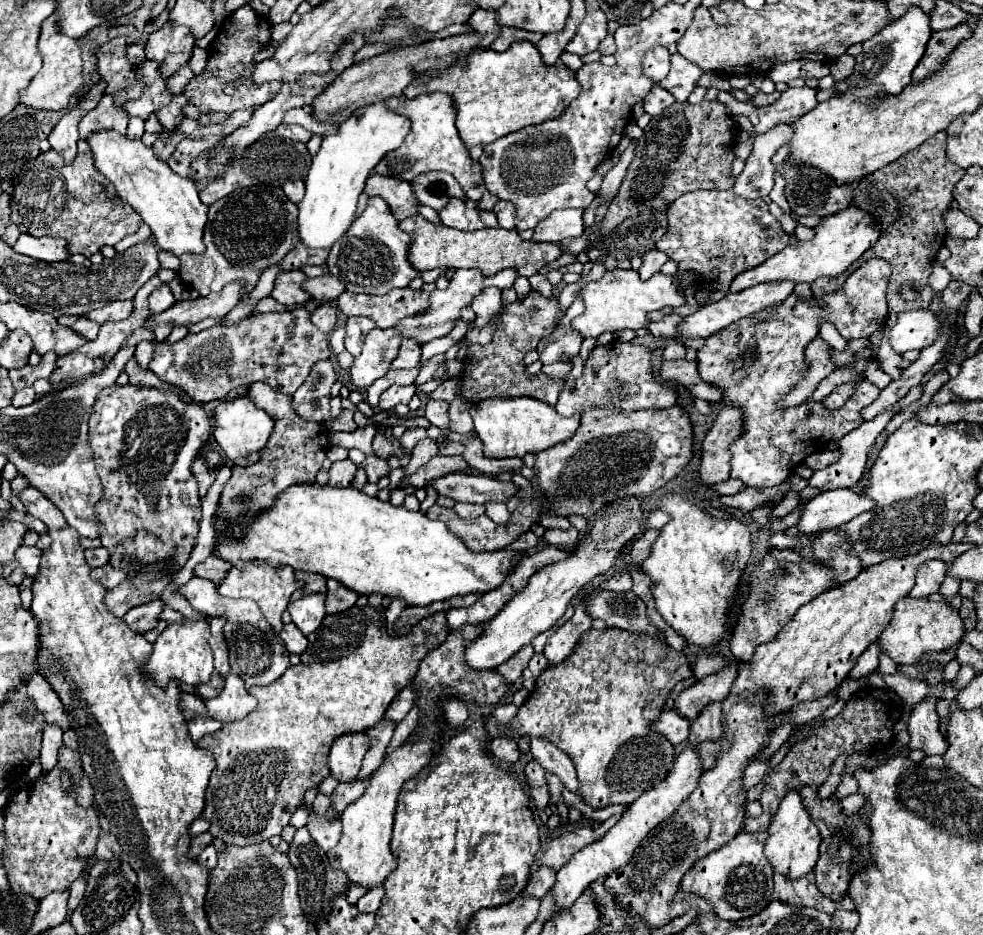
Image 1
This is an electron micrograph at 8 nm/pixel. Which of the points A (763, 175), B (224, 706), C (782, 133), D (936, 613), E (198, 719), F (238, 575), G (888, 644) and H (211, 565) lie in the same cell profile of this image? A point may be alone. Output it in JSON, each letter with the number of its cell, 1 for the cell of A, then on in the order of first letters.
{"A":1,"B":2,"C":1,"D":3,"E":4,"F":5,"G":3,"H":6}

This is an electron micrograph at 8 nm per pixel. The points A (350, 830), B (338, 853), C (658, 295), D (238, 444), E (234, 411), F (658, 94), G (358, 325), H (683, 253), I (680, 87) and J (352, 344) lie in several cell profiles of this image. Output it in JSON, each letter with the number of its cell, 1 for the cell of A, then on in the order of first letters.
{"A":1,"B":1,"C":2,"D":3,"E":3,"F":4,"G":5,"H":6,"I":7,"J":5}

